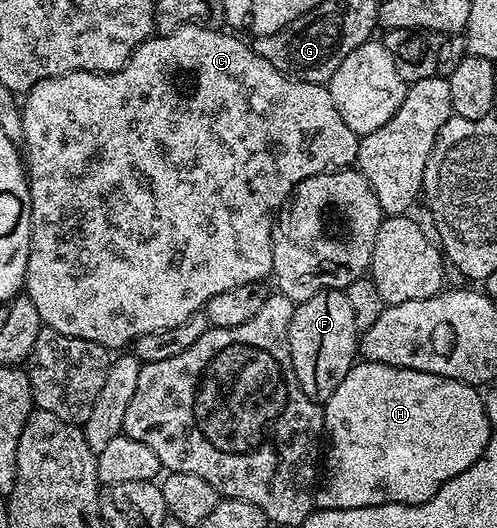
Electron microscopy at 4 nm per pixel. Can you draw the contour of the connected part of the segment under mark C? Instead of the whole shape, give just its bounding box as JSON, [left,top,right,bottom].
[23,23,359,351]

